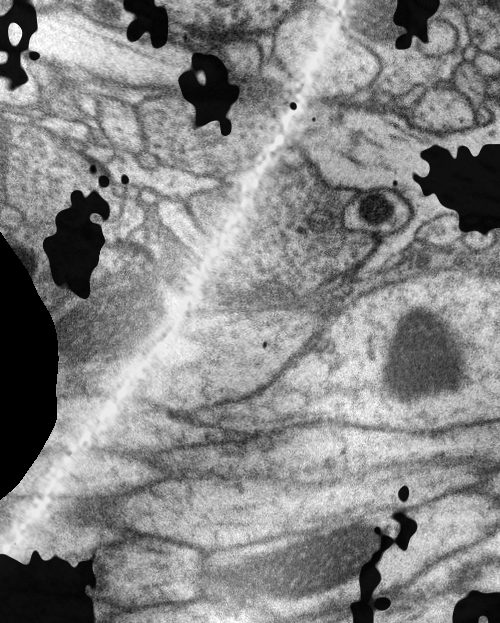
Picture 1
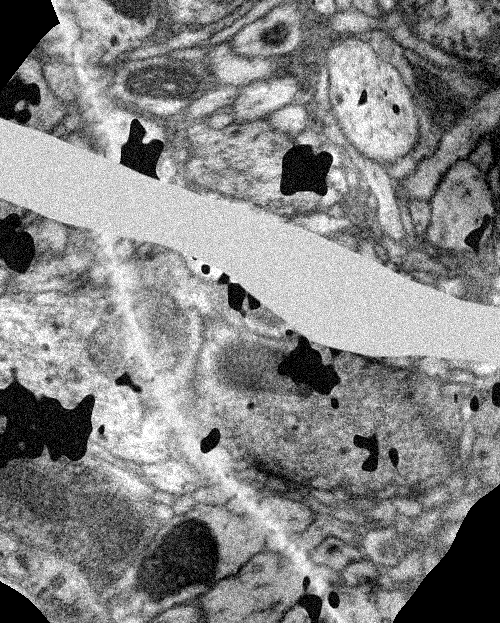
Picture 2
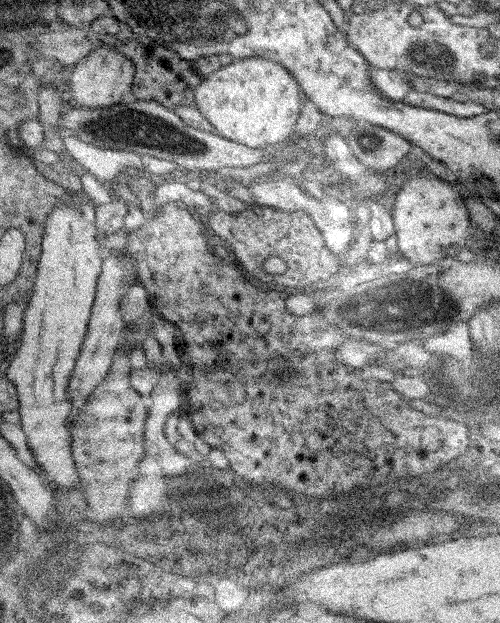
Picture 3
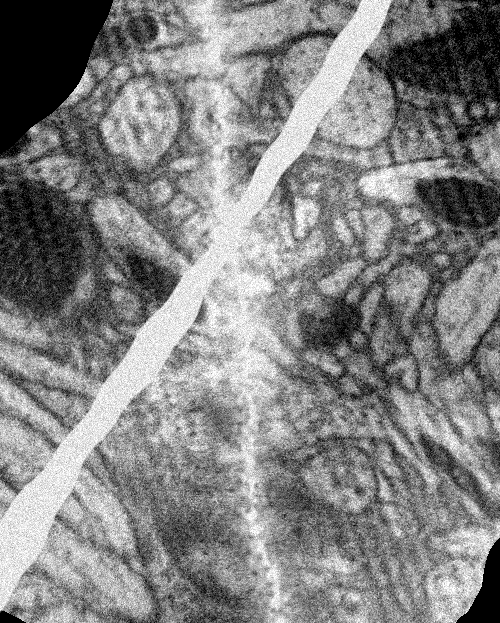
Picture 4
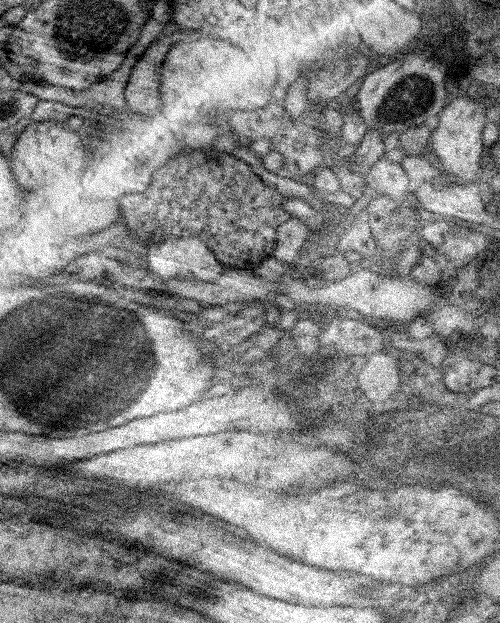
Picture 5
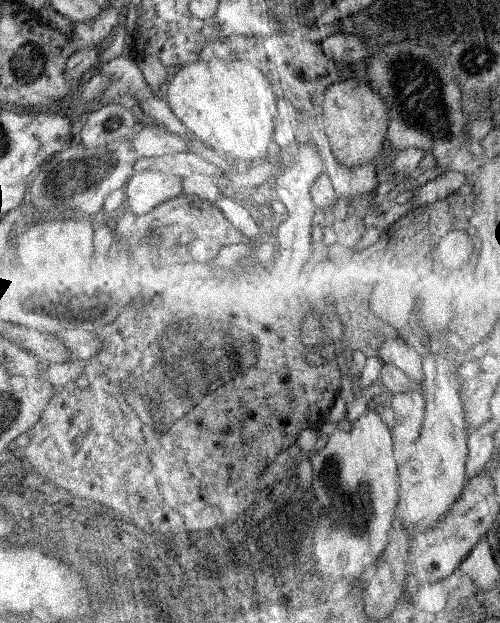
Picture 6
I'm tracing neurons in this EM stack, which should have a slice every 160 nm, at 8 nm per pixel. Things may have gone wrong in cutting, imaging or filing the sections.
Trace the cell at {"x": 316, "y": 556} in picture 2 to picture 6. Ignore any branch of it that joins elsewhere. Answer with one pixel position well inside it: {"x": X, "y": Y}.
{"x": 475, "y": 394}

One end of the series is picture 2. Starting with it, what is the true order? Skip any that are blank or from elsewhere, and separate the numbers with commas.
2, 6, 3, 4, 5, 1

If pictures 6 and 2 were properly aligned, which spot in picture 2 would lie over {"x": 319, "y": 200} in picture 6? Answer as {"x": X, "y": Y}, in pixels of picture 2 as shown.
{"x": 416, "y": 219}

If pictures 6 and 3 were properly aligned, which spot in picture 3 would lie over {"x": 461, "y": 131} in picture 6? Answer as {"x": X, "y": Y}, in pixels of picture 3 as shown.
{"x": 23, "y": 127}

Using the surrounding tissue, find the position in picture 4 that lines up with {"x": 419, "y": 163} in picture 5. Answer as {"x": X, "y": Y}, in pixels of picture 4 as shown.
{"x": 459, "y": 257}

